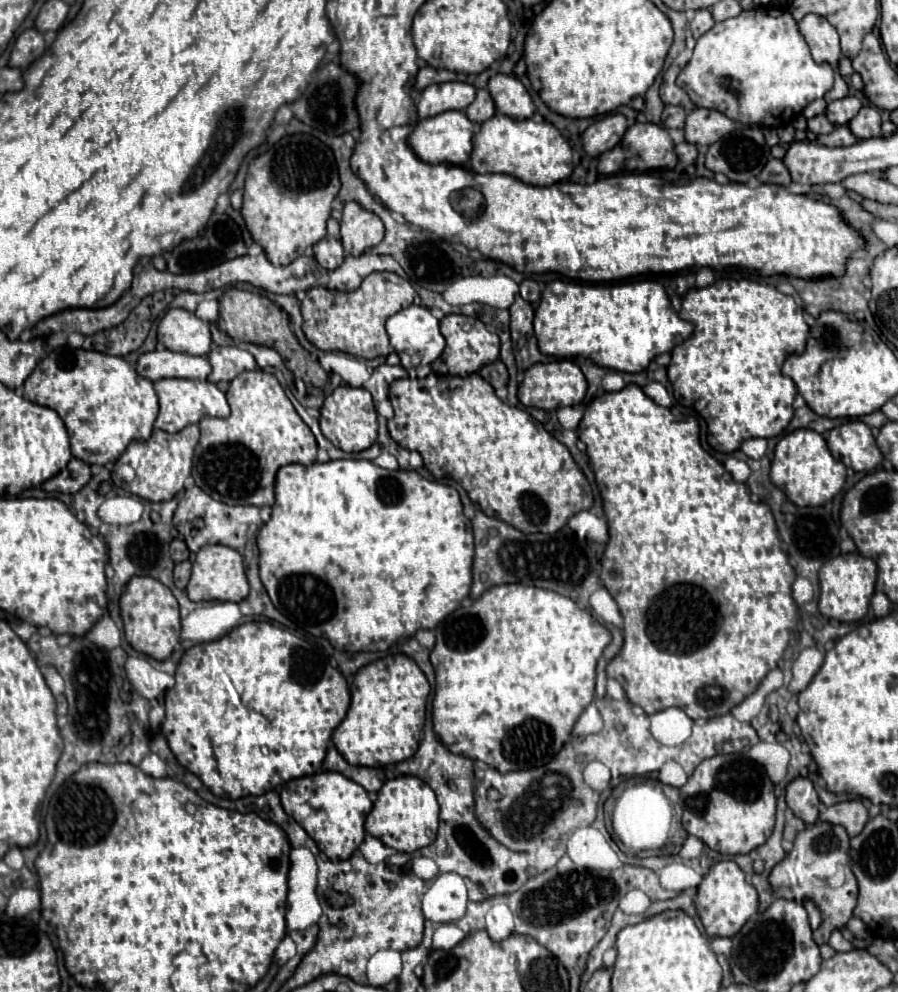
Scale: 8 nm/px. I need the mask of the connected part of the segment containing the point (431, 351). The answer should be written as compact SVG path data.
M417 304L393 314L387 320L387 334L405 370L413 368L413 354L421 356L421 364L431 364L445 348L445 338L439 332L439 320L429 308Z

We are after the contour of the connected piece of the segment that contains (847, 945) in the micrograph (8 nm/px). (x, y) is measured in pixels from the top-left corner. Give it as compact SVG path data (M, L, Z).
M834 930L832 932L829 944L835 948L836 952L847 952L854 948L853 943L845 939L839 930Z

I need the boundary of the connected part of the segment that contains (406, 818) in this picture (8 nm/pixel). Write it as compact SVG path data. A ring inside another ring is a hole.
M397 776L387 780L379 790L379 798L373 804L371 814L365 820L365 830L379 838L385 846L413 854L429 846L437 836L439 826L439 804L435 792L417 776Z

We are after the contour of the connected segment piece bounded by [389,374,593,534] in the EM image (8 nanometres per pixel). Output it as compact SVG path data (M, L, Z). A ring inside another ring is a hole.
M429 374L423 380L401 378L389 388L389 400L395 410L395 416L389 420L391 438L407 450L417 450L423 456L425 468L435 478L449 476L461 484L469 498L481 504L487 516L499 518L521 532L553 534L565 526L573 514L593 506L591 486L577 468L567 446L555 440L531 414L499 400L493 386L479 374L469 374L465 378L441 374Z

